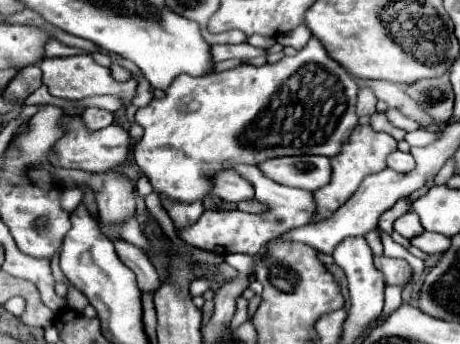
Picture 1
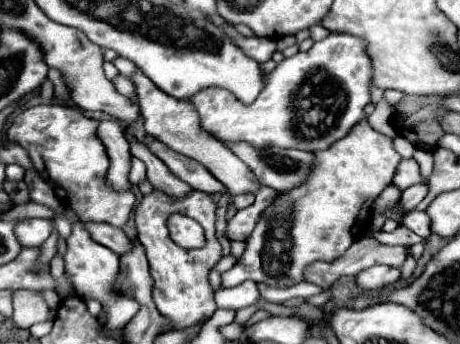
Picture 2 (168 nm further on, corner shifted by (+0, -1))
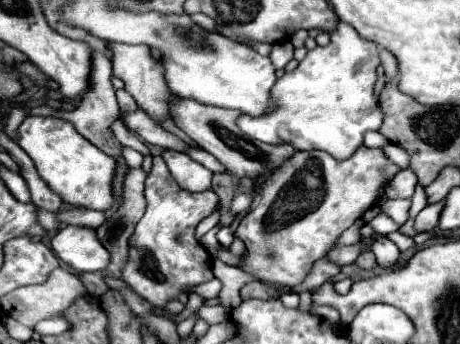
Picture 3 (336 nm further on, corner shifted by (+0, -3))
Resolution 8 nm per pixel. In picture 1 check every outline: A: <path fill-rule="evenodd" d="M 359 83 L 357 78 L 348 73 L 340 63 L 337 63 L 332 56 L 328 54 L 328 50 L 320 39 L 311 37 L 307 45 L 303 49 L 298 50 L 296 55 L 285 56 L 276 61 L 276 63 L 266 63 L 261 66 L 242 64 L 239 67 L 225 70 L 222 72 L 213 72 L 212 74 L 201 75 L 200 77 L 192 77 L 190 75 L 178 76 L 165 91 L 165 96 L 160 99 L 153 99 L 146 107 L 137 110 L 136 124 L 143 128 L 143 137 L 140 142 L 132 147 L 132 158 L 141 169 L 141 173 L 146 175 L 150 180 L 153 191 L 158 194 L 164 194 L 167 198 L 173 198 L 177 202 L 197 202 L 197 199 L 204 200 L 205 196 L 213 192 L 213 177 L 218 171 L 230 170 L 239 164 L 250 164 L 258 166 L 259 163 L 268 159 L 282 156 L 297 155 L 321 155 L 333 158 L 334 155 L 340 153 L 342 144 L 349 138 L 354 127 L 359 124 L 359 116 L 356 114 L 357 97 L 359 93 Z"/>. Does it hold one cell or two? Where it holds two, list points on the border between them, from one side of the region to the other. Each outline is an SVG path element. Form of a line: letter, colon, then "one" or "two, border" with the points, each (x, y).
A: one

